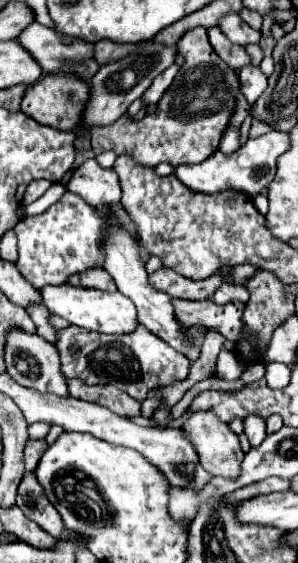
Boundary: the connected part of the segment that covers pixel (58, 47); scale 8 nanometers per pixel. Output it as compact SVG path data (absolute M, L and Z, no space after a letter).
M32 22L22 30L22 34L18 36L18 44L30 56L34 56L34 60L42 66L44 72L58 72L68 64L90 60L94 50L94 44L88 42L62 44L60 36L54 30L38 22Z

